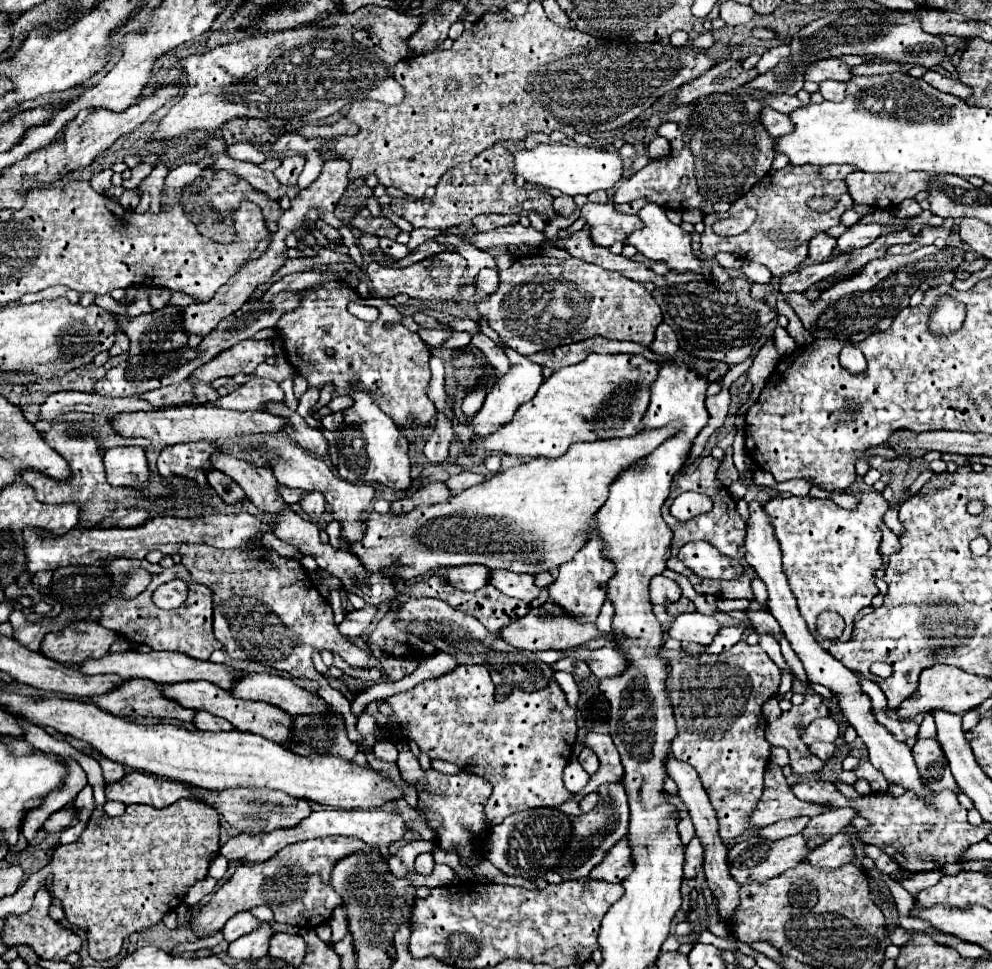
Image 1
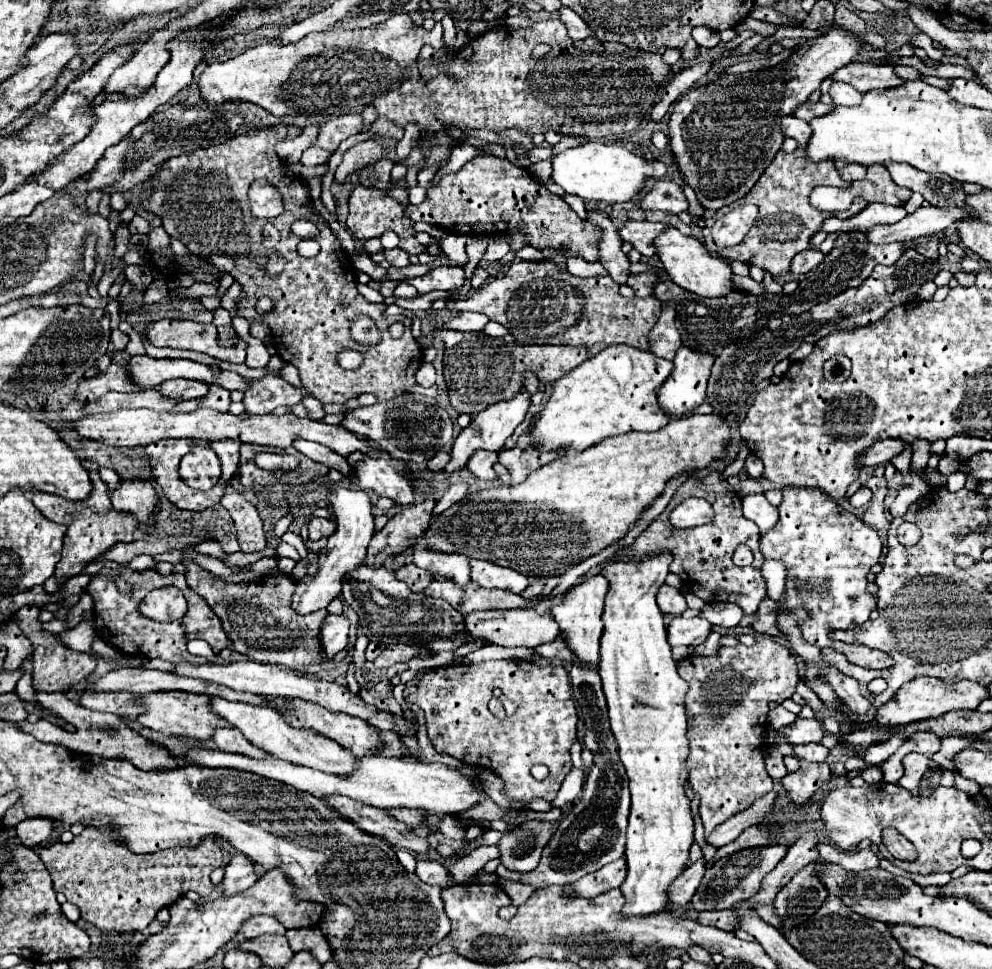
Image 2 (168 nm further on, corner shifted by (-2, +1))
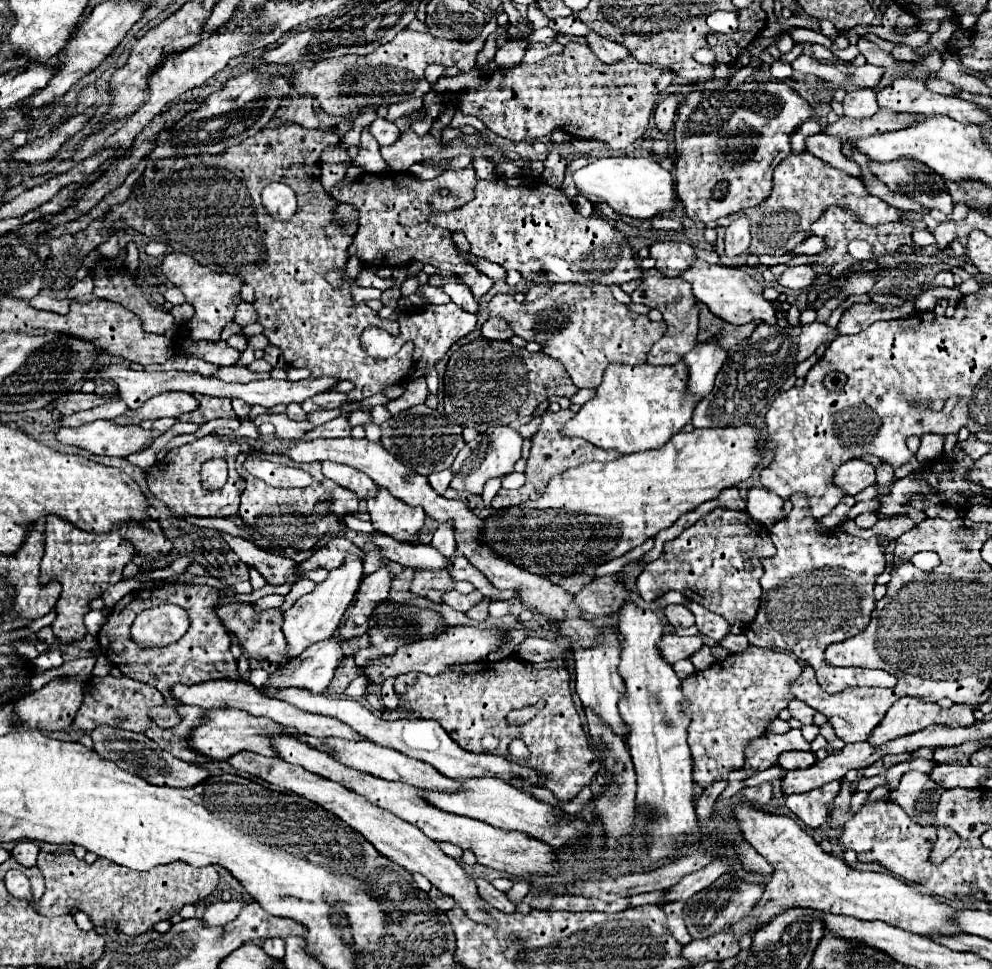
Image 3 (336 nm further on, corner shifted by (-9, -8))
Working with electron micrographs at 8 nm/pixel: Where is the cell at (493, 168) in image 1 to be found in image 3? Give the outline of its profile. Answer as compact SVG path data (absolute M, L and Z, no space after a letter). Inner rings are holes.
M537 177L477 179L473 191L475 197L467 205L429 215L429 223L435 227L465 233L473 255L499 263L505 269L515 269L523 279L535 283L621 285L641 277L635 253L621 231L597 213L581 217L559 189Z

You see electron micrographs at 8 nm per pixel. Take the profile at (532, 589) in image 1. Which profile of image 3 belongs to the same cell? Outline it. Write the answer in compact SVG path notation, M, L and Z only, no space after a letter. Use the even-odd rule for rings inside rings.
M463 555L453 557L453 565L449 567L449 573L451 573L451 577L455 581L469 581L469 583L473 583L475 589L481 591L489 599L507 599L509 601L509 599L515 599L517 597L517 591L511 591L511 589L509 591L501 591L501 589L493 587L489 583L489 579L485 579L485 575L481 575L473 567L473 563L469 563L469 559L465 559Z

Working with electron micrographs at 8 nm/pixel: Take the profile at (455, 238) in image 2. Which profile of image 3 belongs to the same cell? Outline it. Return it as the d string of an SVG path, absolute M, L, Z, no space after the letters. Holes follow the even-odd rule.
M351 285L351 294L354 302L357 304L361 301L380 299L382 291L376 288L363 288L360 286Z

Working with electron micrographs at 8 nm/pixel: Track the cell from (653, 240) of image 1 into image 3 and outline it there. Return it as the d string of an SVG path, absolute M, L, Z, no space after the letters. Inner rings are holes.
M701 261L701 265L691 265L681 273L681 279L691 283L691 291L697 301L705 303L711 313L717 317L733 323L733 325L745 325L749 321L773 321L775 309L769 301L761 297L763 283L757 283L751 275L737 267L725 267L725 265L711 265Z

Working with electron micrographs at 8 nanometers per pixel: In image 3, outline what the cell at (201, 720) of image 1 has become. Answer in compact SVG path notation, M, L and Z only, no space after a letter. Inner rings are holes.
M239 751L237 755L233 755L229 759L229 763L239 769L239 771L245 771L245 773L251 773L267 783L273 783L273 785L279 785L283 789L287 789L289 793L295 793L295 795L301 795L317 805L321 805L323 809L327 809L329 813L337 815L339 819L343 819L349 827L353 827L355 831L359 831L381 855L389 857L393 863L405 867L407 871L415 873L423 873L441 893L445 895L451 895L463 909L465 913L477 921L477 923L493 923L491 917L483 911L483 903L481 903L481 897L477 893L477 887L467 879L465 871L461 869L461 865L447 857L439 845L425 837L423 831L419 831L417 827L411 827L407 821L395 817L393 813L369 803L365 797L341 787L339 783L335 781L329 781L329 779L323 779L315 773L309 773L307 769L303 767L297 767L297 765L291 765L279 757L263 757L263 755L257 755L257 753L251 753L251 751Z

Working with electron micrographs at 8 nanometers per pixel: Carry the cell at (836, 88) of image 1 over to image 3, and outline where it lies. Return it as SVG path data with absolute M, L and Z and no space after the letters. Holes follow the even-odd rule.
M853 89L843 99L843 115L851 119L865 119L877 113L877 101L873 89Z

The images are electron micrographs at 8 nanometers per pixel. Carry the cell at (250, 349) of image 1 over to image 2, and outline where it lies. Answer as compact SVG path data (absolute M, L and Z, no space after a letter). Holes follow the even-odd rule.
M184 378L164 382L164 384L158 388L158 392L160 392L164 398L170 398L170 400L174 400L174 402L202 398L202 396L208 394L208 390L210 390L210 386L206 386L204 382L188 382L188 380L184 380Z

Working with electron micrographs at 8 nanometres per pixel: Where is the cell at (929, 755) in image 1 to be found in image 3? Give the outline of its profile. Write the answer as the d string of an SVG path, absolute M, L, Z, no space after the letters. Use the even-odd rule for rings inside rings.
M909 771L901 777L897 791L891 793L891 799L899 803L907 815L919 825L927 825L933 821L937 803L945 793L943 787L937 787L929 775L919 771Z

